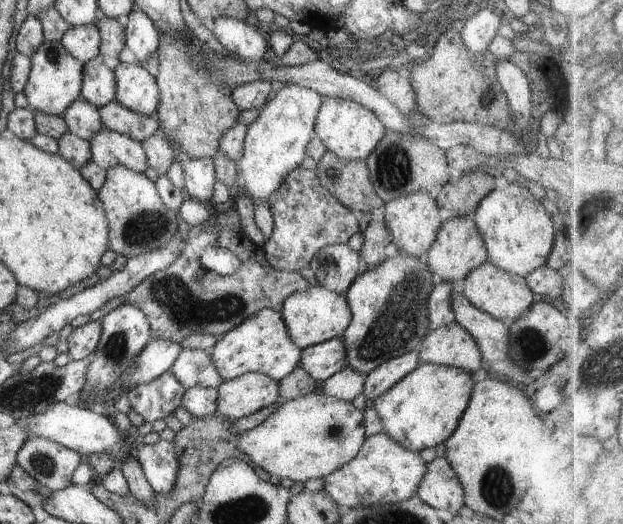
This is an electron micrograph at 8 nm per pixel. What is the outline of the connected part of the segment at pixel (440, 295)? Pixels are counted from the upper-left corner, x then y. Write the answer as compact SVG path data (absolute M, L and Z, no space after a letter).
M437 281L433 286L426 303L428 331L455 322L455 314L452 310L452 292L454 292L454 286L450 282Z

